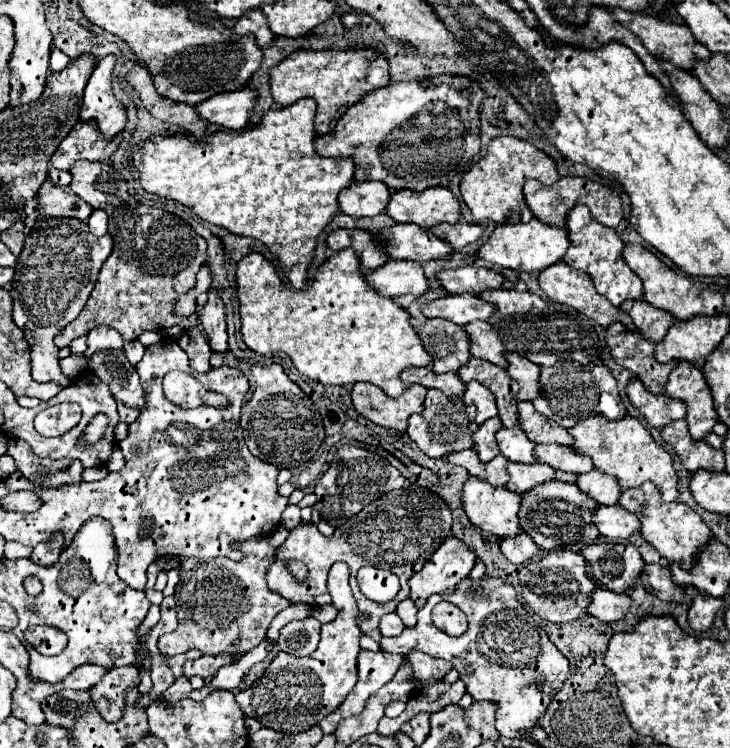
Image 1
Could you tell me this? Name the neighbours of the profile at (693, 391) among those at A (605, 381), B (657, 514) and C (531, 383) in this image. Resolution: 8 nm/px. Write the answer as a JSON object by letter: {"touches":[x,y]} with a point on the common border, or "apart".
{"A":"apart","B":"apart","C":"apart"}

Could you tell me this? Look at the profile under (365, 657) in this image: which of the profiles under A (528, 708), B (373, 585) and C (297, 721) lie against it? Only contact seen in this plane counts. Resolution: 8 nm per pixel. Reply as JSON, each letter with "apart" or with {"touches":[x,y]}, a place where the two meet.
{"A":{"touches":[393,652]},"B":"apart","C":{"touches":[350,691]}}

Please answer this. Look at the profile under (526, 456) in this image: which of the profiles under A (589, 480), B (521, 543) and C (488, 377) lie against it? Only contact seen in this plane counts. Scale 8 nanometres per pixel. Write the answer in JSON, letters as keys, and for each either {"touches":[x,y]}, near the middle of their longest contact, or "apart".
{"A":"apart","B":"apart","C":{"touches":[510,427]}}

